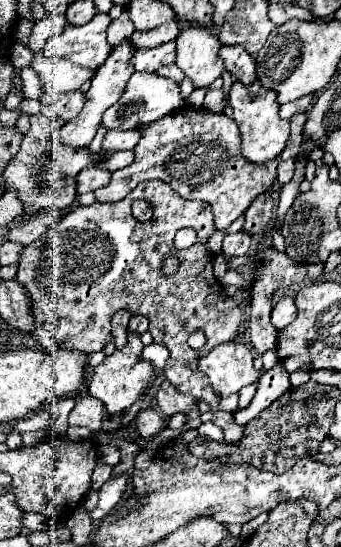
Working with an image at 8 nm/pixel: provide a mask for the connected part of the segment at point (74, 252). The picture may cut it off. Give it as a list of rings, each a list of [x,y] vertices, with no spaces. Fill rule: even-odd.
[[[143,181],[126,199],[118,203],[94,203],[90,207],[78,205],[76,209],[70,209],[66,217],[62,217],[60,223],[50,227],[46,233],[42,233],[40,239],[36,239],[22,251],[18,259],[16,279],[26,287],[28,297],[32,301],[32,313],[36,319],[34,335],[42,343],[42,347],[44,347],[44,337],[48,335],[48,337],[58,339],[66,349],[74,349],[82,353],[96,353],[114,341],[110,319],[116,311],[126,309],[134,315],[148,317],[150,319],[148,331],[152,333],[154,343],[164,345],[172,355],[172,361],[168,361],[164,367],[166,379],[180,393],[190,393],[198,399],[204,399],[210,405],[210,413],[214,415],[212,423],[224,431],[226,441],[236,443],[242,437],[242,427],[234,421],[230,413],[218,409],[220,397],[214,391],[210,391],[210,381],[206,381],[206,375],[198,369],[198,361],[206,353],[210,353],[210,349],[214,349],[220,343],[236,339],[240,317],[242,317],[242,311],[236,305],[236,301],[218,291],[216,277],[212,275],[212,255],[208,253],[206,243],[214,231],[216,231],[214,219],[212,219],[212,211],[208,203],[186,201],[164,181]],[[137,199],[144,199],[154,209],[152,219],[146,223],[136,221],[134,215],[130,213],[132,201]],[[180,227],[192,227],[198,233],[198,241],[190,249],[184,249],[184,251],[174,249],[174,235]],[[170,255],[176,255],[176,259],[180,261],[176,275],[162,273],[164,259]],[[196,329],[204,331],[208,339],[204,349],[198,349],[198,351],[190,349],[186,343],[188,335]]]

